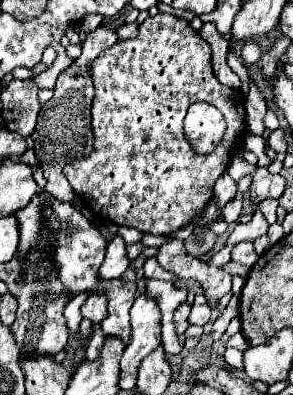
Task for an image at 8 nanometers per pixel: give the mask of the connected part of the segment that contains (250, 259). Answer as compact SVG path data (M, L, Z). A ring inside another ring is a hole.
M239 242L233 246L231 250L231 260L233 262L239 262L239 264L245 264L245 266L253 266L257 262L257 252L253 250L253 242Z

